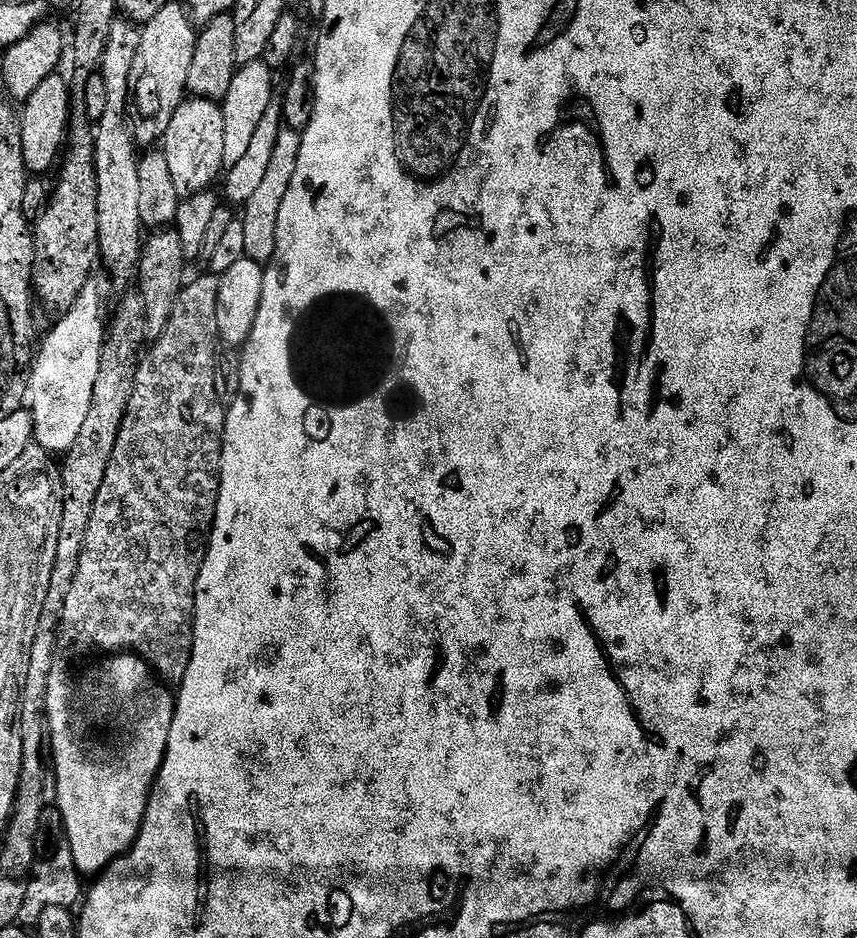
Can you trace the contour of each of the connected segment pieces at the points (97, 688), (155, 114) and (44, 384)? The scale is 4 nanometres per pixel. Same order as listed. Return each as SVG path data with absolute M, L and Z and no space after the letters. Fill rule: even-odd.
M112 654L101 660L104 661L101 662L100 668L90 669L81 678L80 684L78 681L72 680L70 673L63 672L60 666L53 667L46 690L46 702L44 703L44 711L48 718L48 735L52 737L52 757L56 763L56 799L54 804L55 807L60 807L60 816L64 819L64 832L68 835L66 844L70 848L70 853L74 856L74 864L77 866L77 870L84 878L88 878L88 876L92 876L91 878L99 877L104 869L109 868L119 856L132 850L132 843L138 838L140 827L144 821L152 787L164 761L166 746L170 742L170 726L174 722L174 714L176 713L176 696L173 689L167 683L157 679L145 660L140 659L135 654ZM99 724L116 724L117 730L120 731L120 745L117 748L107 748L106 745L100 744L100 736L95 732L95 728Z
M170 2L150 18L150 22L140 28L140 41L138 42L138 54L134 54L134 66L130 70L130 108L140 121L135 121L134 135L141 145L152 144L163 137L165 130L170 126L170 118L180 109L186 99L188 83L186 74L190 70L190 61L194 58L194 46L196 45L197 29L190 19L190 13L183 3Z
M96 282L88 283L80 291L73 304L57 320L60 321L49 330L44 345L41 348L39 345L28 377L30 411L34 418L34 430L36 431L34 440L39 447L45 448L50 454L56 454L56 452L63 454L70 450L70 446L74 446L74 441L77 440L86 422L86 414L90 410L90 398L94 398L94 381L98 378L98 362L104 349L106 335L103 290L96 285Z

